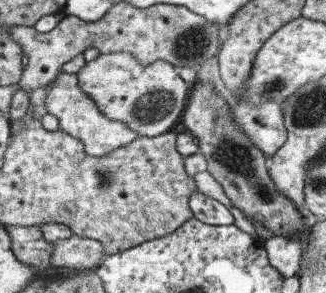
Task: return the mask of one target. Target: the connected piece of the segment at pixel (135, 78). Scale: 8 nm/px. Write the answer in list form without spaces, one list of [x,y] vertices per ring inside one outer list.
[[[128,52],[99,53],[94,60],[85,61],[85,65],[75,75],[78,88],[95,102],[106,118],[124,123],[138,135],[147,137],[171,132],[174,122],[178,120],[178,116],[184,109],[190,91],[189,86],[178,77],[178,71],[171,64],[164,60],[155,60],[148,66],[142,66]]]

